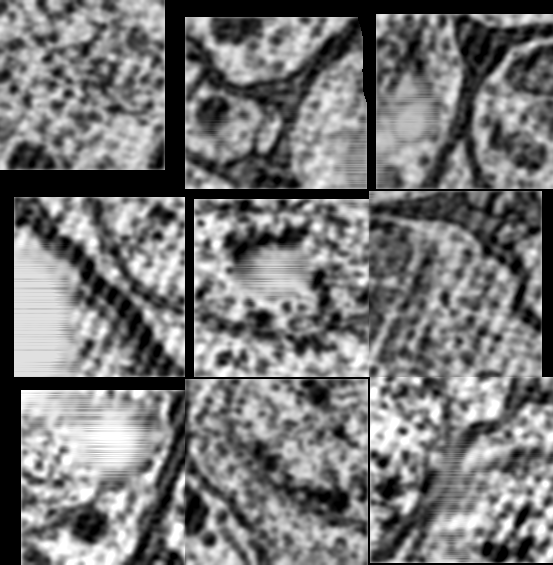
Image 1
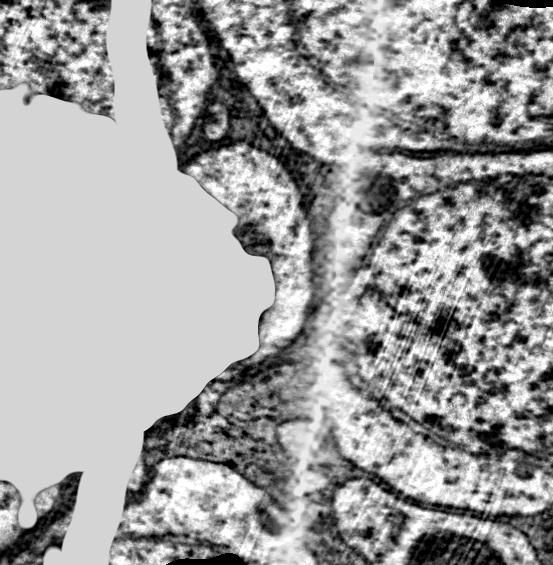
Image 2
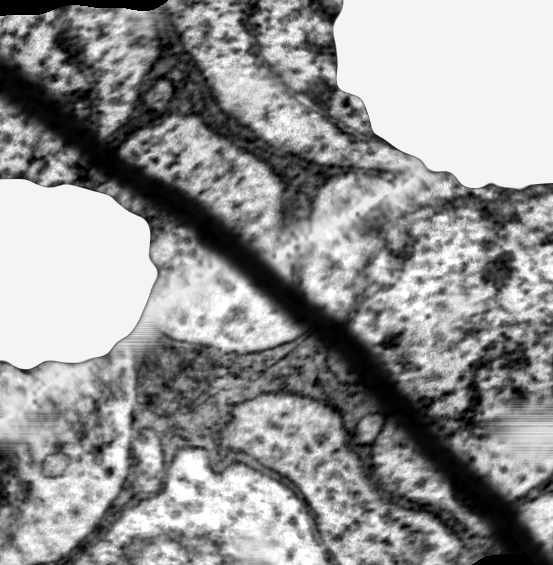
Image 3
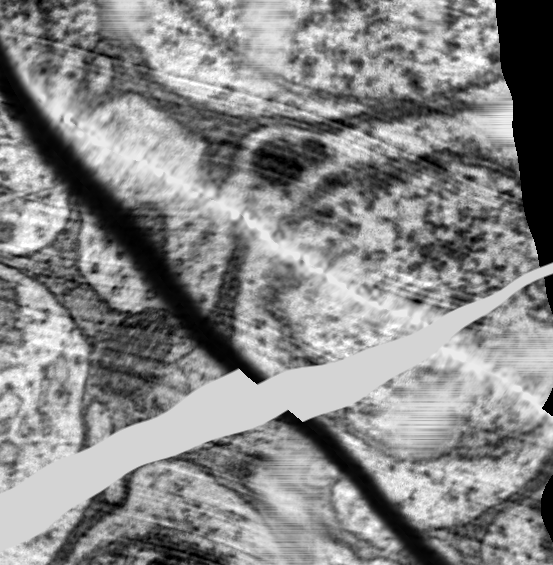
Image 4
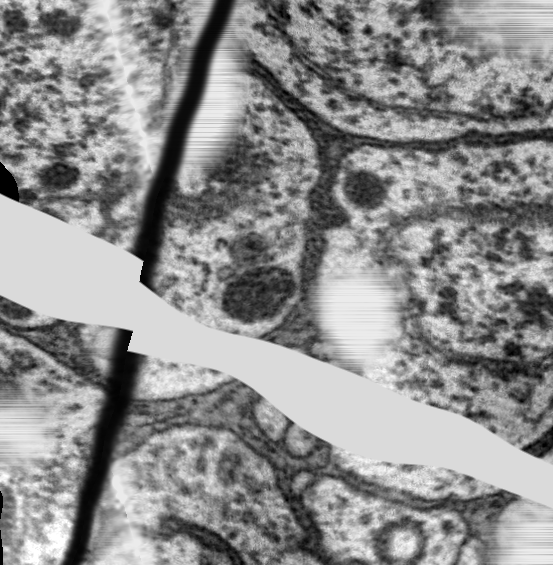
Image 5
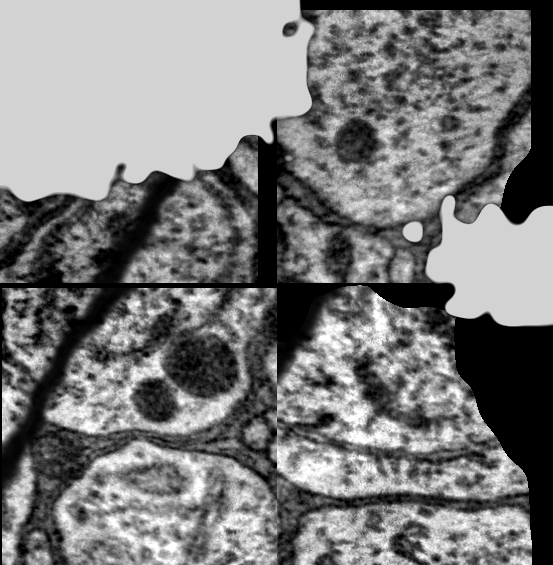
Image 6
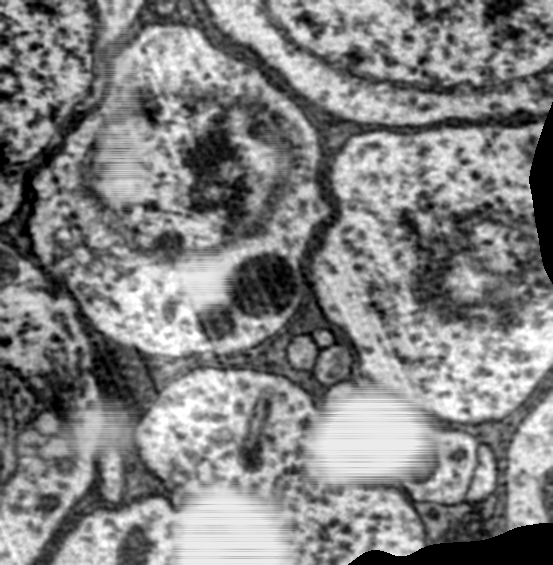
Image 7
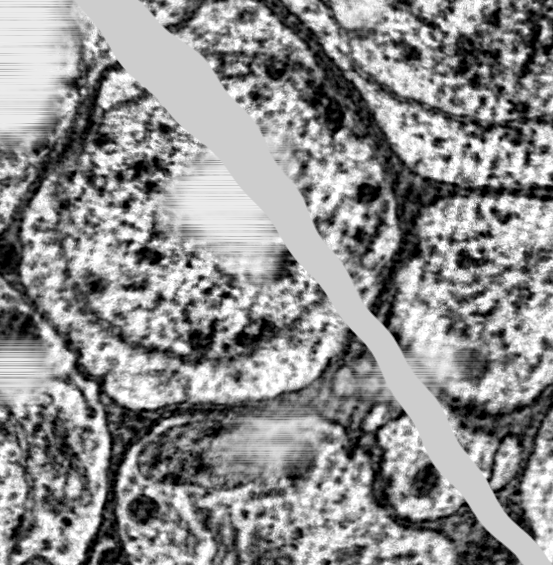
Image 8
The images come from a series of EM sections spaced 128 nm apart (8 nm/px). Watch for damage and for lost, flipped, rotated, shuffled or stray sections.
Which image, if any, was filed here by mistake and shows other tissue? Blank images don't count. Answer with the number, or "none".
none

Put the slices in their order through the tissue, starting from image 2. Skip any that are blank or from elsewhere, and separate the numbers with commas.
2, 4, 3, 5, 7, 6, 1, 8

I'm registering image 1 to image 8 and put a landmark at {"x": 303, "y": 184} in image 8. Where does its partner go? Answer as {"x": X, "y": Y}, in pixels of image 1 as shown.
{"x": 89, "y": 394}

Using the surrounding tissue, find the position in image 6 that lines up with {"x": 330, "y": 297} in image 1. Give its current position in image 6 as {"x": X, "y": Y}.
{"x": 455, "y": 411}

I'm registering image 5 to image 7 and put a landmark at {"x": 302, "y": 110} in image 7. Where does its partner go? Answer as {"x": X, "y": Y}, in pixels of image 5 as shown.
{"x": 313, "y": 123}

